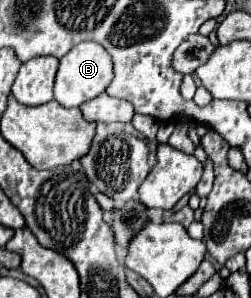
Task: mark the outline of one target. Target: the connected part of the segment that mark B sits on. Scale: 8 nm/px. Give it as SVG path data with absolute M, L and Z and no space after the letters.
M81 42L59 60L59 70L55 78L55 100L65 108L81 106L83 102L103 94L111 80L113 80L113 62L105 48L97 42Z

